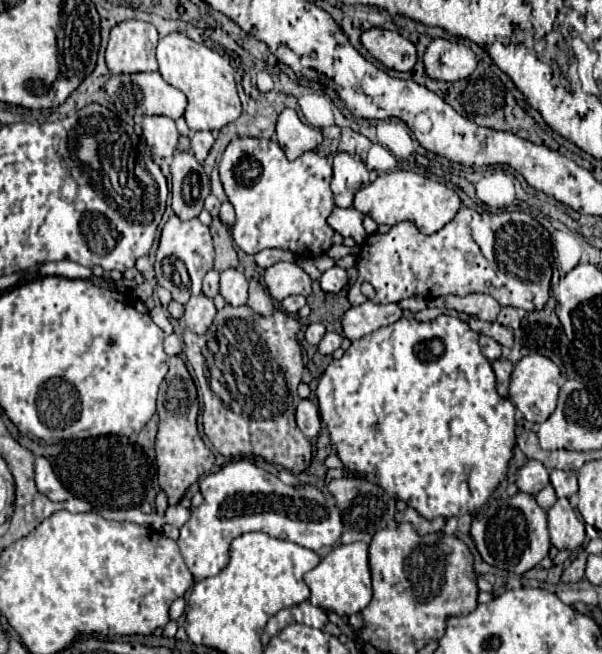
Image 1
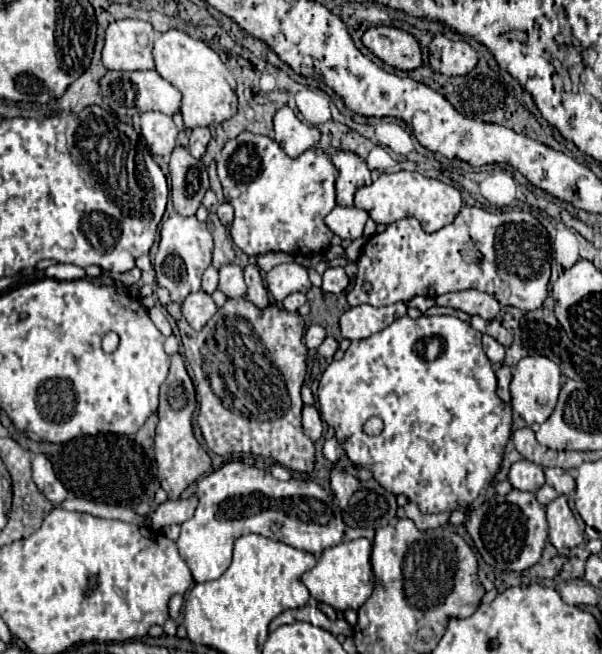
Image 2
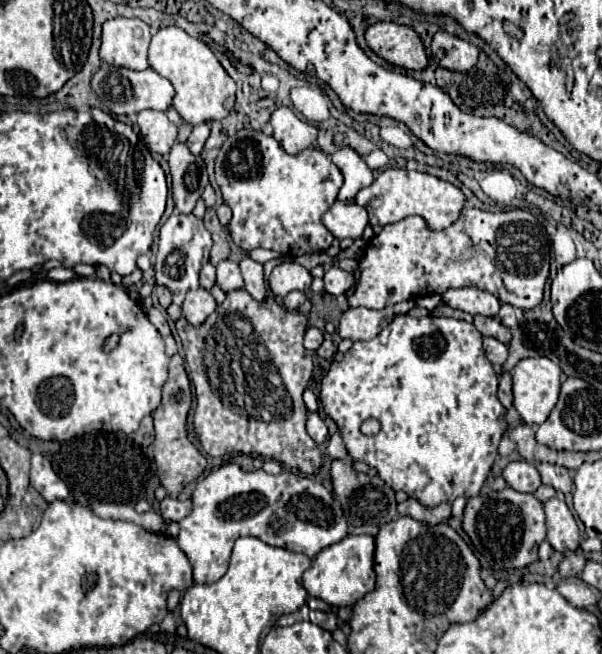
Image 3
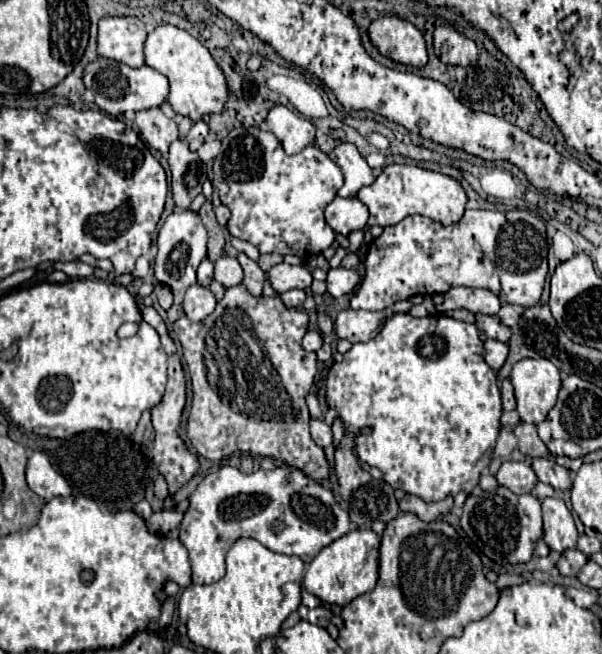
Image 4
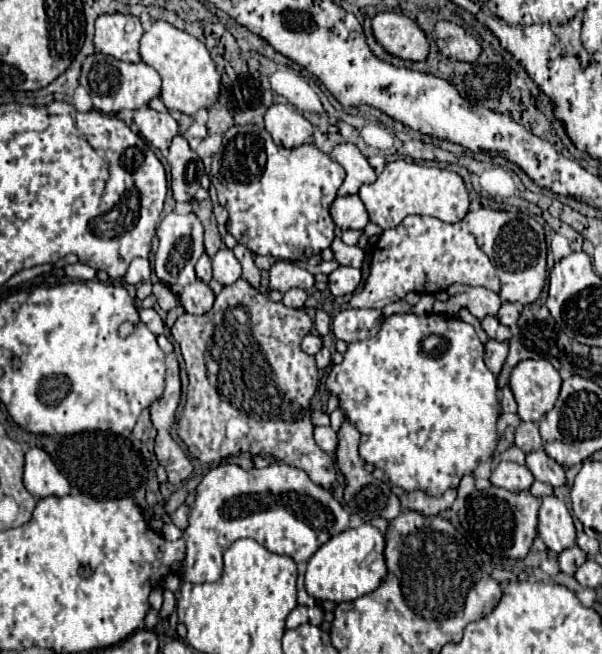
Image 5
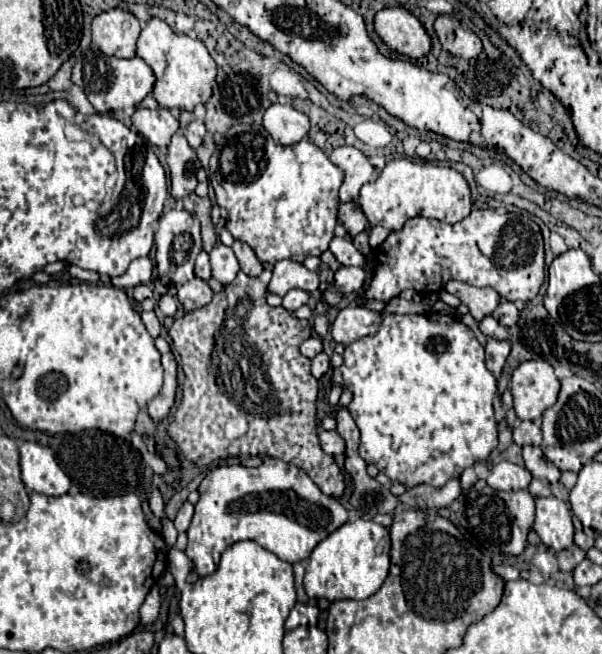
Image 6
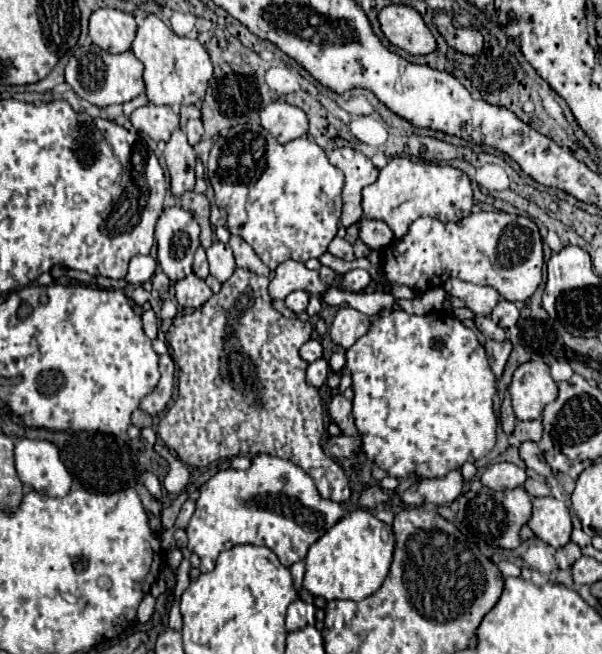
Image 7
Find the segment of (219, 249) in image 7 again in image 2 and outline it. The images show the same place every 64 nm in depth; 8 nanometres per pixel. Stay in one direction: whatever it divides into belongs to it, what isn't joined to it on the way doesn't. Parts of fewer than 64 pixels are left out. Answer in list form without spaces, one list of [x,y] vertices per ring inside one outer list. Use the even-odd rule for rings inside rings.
[[[228,264],[220,268],[220,286],[218,286],[226,298],[244,298],[246,296],[246,284],[242,276],[242,268],[236,264]]]

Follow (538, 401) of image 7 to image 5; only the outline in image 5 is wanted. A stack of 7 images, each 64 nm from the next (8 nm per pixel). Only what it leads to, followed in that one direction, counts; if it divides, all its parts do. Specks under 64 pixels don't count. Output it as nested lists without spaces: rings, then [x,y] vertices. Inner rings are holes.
[[[522,360],[512,370],[510,388],[518,402],[518,416],[538,422],[554,408],[560,392],[560,376],[548,360]]]

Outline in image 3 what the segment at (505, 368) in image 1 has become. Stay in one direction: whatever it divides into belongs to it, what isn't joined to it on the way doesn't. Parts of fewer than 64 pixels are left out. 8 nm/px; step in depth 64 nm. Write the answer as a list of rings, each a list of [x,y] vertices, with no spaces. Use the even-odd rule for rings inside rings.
[[[508,372],[500,374],[500,386],[498,386],[498,400],[504,408],[512,406],[512,378]]]

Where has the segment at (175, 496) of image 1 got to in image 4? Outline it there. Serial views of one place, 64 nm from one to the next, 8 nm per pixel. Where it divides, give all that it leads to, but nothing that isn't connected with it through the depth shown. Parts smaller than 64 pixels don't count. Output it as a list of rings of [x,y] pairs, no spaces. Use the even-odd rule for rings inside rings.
[[[172,354],[168,358],[168,384],[166,384],[164,398],[162,398],[162,402],[158,406],[152,408],[152,424],[154,424],[154,430],[156,430],[156,440],[154,440],[154,450],[152,450],[154,464],[156,464],[158,472],[166,478],[170,496],[174,496],[184,484],[188,484],[190,478],[200,468],[198,456],[194,456],[186,448],[184,440],[180,438],[180,420],[182,420],[184,406],[186,406],[186,378],[184,378],[184,370],[182,370],[178,354]]]

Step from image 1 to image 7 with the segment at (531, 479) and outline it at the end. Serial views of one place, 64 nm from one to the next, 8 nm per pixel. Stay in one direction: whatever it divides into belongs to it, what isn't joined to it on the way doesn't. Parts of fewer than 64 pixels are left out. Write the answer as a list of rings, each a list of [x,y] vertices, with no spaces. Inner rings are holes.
[[[498,462],[492,464],[488,470],[484,470],[484,474],[480,476],[482,484],[492,488],[492,490],[514,490],[518,486],[524,486],[524,482],[528,480],[526,470],[518,468],[516,464],[510,462]]]

